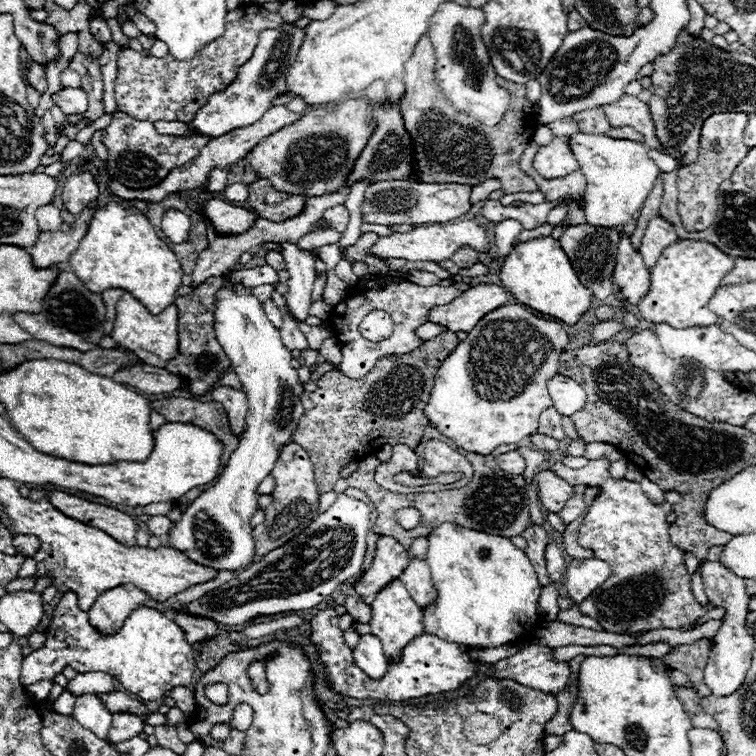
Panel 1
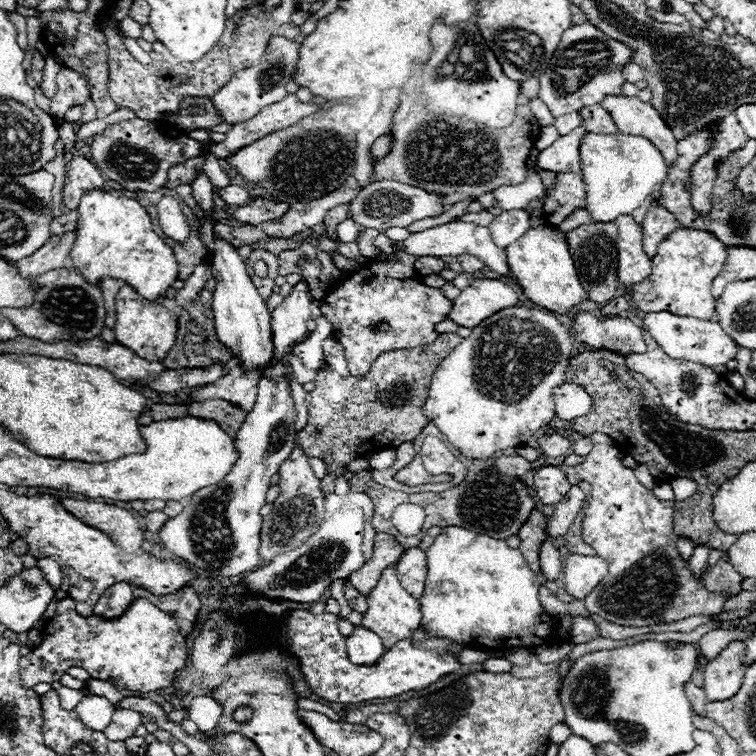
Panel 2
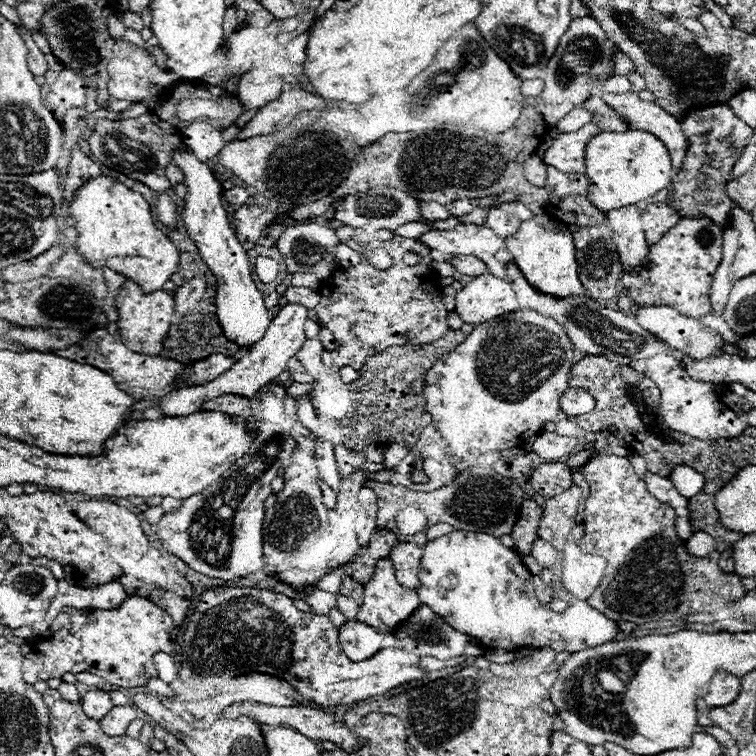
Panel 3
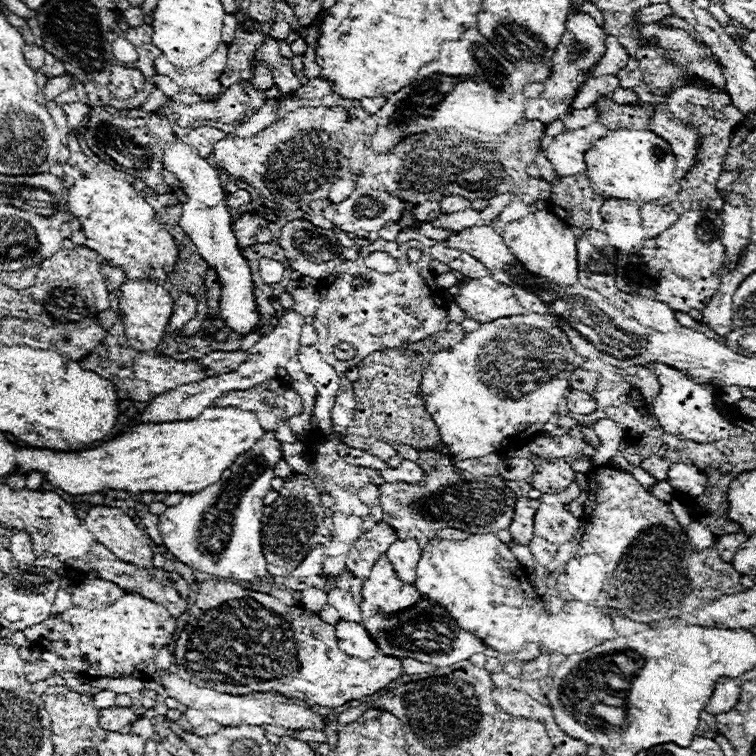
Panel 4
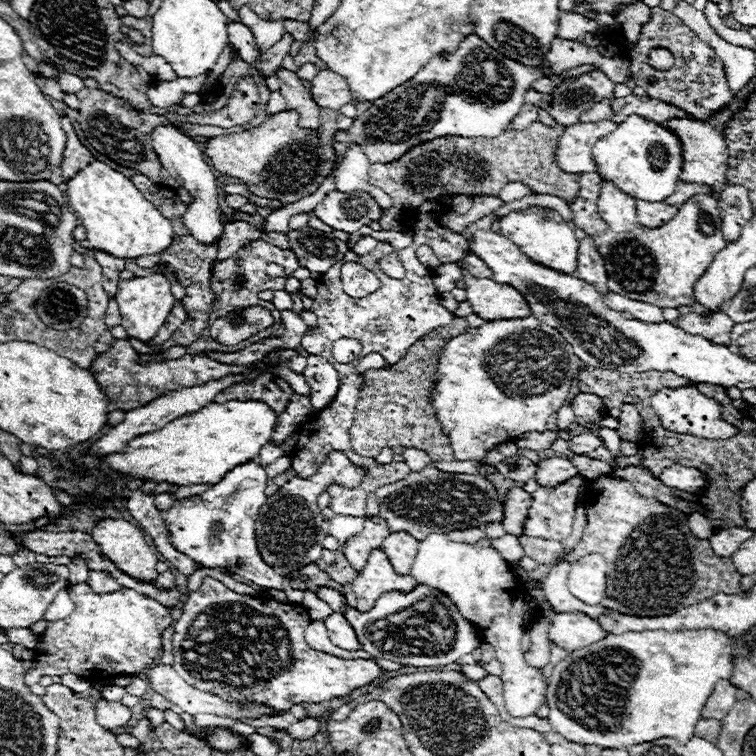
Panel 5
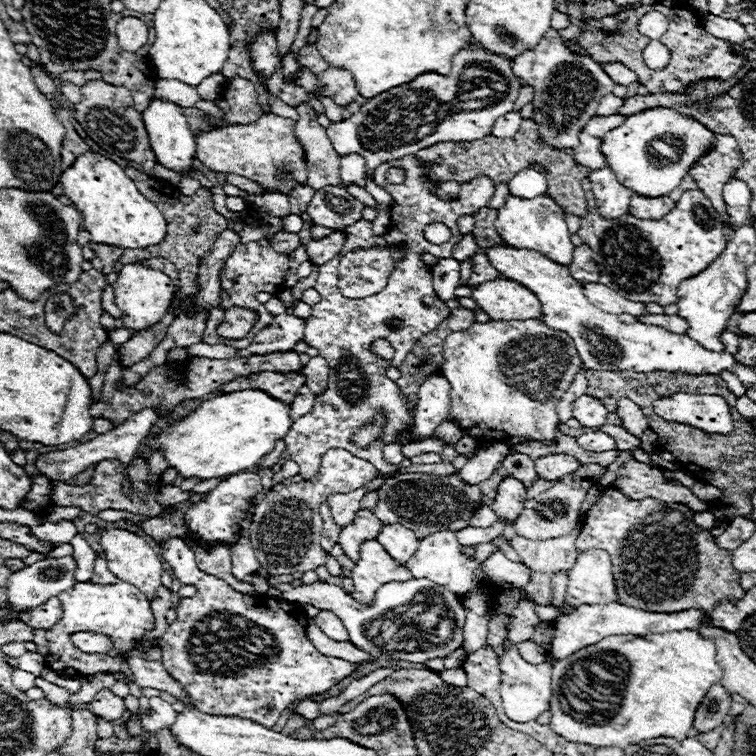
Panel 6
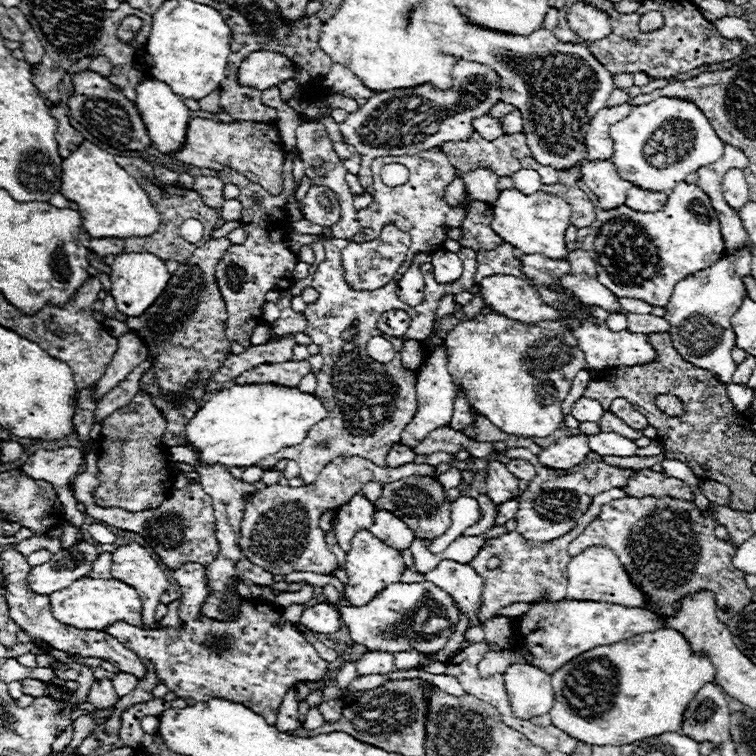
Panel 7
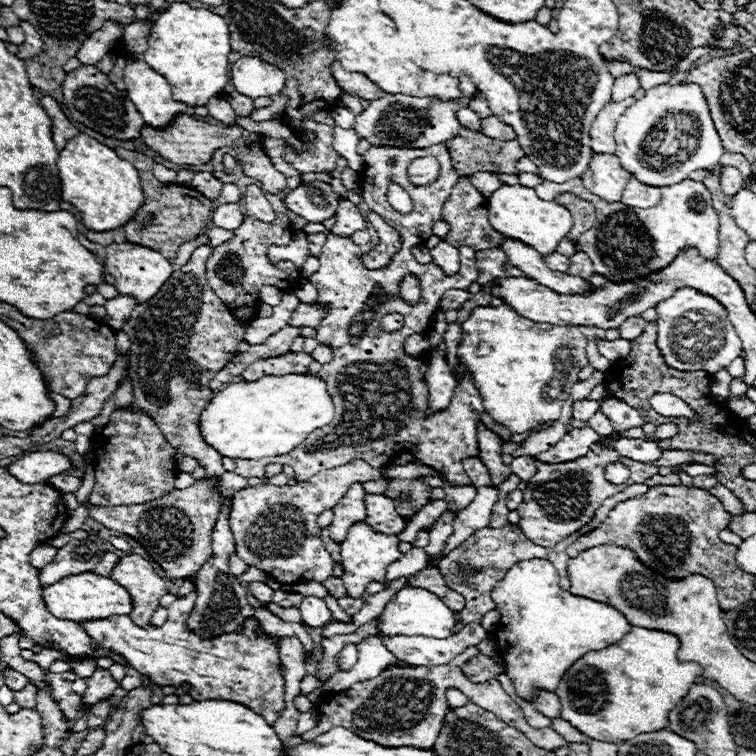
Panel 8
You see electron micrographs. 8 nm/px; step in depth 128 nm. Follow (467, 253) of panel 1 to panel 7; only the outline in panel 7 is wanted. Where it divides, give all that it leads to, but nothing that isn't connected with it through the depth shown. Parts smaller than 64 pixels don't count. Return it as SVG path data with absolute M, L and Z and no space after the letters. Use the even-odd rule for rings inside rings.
M502 244L496 250L480 250L478 252L478 270L476 270L476 284L480 284L486 276L494 274L512 274L526 278L526 274L520 268L520 260L516 258L518 250L510 244Z

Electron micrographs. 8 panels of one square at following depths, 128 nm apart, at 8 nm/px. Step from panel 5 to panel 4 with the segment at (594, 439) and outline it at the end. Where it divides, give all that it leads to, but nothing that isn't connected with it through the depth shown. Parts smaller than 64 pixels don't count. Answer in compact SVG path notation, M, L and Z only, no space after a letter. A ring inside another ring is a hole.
M568 434L556 436L556 438L534 438L528 444L528 450L540 458L562 458L562 456L574 456L584 450L584 440L576 440Z

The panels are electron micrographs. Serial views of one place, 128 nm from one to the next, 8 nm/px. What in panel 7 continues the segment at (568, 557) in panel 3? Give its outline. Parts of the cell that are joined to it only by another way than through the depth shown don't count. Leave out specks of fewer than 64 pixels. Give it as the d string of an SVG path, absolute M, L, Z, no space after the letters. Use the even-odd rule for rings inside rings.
M592 546L570 560L570 564L568 564L568 598L610 602L610 604L626 606L626 608L646 608L646 594L630 580L628 572L620 564L618 556L610 548L604 548L604 546Z

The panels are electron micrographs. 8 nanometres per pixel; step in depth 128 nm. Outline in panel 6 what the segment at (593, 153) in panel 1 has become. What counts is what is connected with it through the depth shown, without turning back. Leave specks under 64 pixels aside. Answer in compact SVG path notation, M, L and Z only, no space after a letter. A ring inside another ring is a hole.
M660 106L660 108L650 108L638 114L632 114L618 128L612 128L604 136L602 150L604 150L604 156L608 158L608 166L624 186L628 186L640 196L658 198L658 196L668 196L682 182L682 178L688 174L694 162L700 156L704 156L712 146L714 146L714 132L710 132L704 124L676 110ZM662 136L682 138L682 156L680 160L668 166L656 166L656 162L652 160L656 154L650 154L650 142L662 140Z

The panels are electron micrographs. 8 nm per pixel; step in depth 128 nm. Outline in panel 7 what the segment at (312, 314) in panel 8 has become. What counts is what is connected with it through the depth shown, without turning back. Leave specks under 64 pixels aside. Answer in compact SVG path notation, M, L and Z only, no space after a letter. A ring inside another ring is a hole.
M284 308L282 310L282 316L274 322L274 334L272 334L272 340L276 338L282 338L284 334L298 334L298 332L304 332L308 326L306 318L302 312L294 312L292 308Z

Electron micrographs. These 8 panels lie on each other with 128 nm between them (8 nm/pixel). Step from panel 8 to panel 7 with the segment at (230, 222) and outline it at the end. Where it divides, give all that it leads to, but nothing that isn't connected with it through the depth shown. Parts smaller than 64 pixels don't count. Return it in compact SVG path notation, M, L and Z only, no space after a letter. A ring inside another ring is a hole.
M224 200L222 208L220 208L220 218L226 222L230 222L230 220L240 222L240 216L242 216L240 212L242 212L242 204L238 200Z

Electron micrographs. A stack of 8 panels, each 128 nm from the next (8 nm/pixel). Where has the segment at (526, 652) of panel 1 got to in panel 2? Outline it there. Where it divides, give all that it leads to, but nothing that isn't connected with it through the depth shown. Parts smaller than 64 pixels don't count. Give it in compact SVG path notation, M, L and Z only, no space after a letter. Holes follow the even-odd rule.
M490 658L490 660L484 660L482 662L482 668L486 670L486 672L494 672L494 674L502 674L502 672L510 672L510 668L512 668L512 664L508 662L508 660L504 660L504 658Z

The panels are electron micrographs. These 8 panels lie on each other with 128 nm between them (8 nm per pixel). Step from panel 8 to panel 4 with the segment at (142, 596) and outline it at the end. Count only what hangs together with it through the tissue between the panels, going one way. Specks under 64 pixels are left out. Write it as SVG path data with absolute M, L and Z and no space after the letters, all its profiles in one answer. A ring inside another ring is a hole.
M90 508L84 524L94 534L94 538L118 560L134 564L138 568L152 568L154 552L150 546L150 538L120 508Z

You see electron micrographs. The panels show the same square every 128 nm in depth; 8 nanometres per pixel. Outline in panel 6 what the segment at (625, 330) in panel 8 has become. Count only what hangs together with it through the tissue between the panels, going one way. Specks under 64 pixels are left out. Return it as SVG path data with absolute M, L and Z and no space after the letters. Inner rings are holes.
M642 314L642 316L636 316L638 322L644 322L644 324L652 324L652 326L660 326L668 332L676 332L676 334L682 334L684 328L686 328L686 322L680 318L680 316L666 316L666 314Z

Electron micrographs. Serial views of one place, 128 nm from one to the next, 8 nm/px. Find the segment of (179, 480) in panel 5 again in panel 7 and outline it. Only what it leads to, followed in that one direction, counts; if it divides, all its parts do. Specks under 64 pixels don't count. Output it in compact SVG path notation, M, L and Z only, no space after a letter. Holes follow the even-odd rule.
M232 384L216 392L188 422L186 436L202 452L202 462L220 462L228 468L248 468L258 460L300 444L308 430L328 416L316 394L274 384ZM174 446L167 450L168 458L172 462L188 462L188 464L198 464L196 452L192 452L192 448L188 446Z

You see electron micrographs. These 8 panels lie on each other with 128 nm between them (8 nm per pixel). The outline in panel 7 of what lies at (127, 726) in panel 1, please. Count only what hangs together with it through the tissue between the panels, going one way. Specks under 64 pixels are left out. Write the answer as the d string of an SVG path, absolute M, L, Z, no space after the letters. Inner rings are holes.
M100 678L92 684L90 692L88 692L88 702L94 704L96 708L112 708L116 702L118 702L118 696L114 692L114 686L112 686L112 680L108 678Z

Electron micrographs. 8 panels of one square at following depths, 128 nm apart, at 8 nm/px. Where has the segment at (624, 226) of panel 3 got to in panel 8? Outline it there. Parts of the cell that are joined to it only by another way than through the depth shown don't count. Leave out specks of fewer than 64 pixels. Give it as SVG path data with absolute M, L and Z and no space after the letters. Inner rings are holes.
M592 154L588 170L582 174L584 186L606 202L618 202L630 174L622 168L616 154Z

